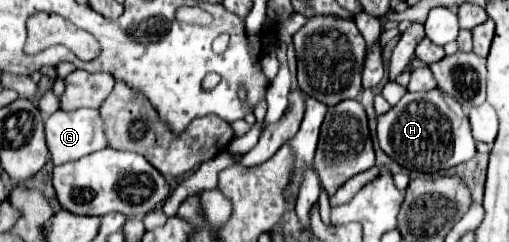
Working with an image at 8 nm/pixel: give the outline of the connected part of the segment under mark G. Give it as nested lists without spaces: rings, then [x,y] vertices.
[[[79,108],[79,110],[57,110],[51,114],[45,122],[45,134],[47,134],[47,146],[51,152],[53,164],[65,164],[71,160],[79,160],[91,152],[97,152],[107,146],[107,136],[103,130],[103,120],[99,110],[93,108]]]

